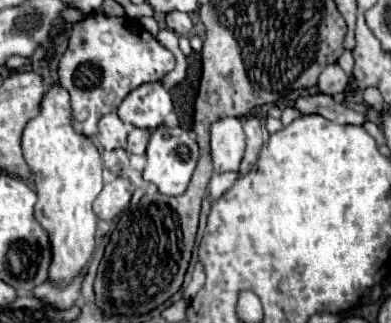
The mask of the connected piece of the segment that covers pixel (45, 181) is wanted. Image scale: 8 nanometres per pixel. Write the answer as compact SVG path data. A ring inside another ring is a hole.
M61 86L49 88L41 102L41 114L29 120L21 140L23 156L35 176L35 220L49 234L51 244L49 282L57 288L71 284L93 256L97 216L91 204L103 188L101 154L89 138L73 132L69 112L69 94Z

